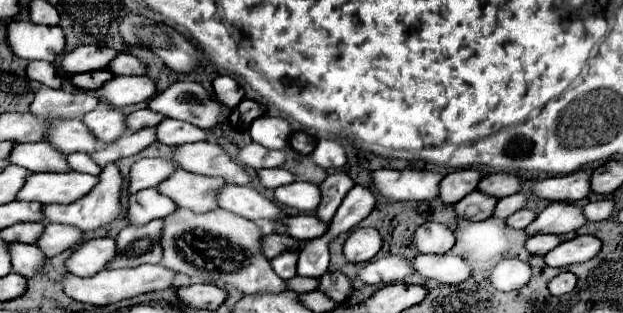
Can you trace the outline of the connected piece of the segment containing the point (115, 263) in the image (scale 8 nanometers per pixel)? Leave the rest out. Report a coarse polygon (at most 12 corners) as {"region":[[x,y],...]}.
{"region":[[124,227],[106,269],[160,263],[160,227]]}

